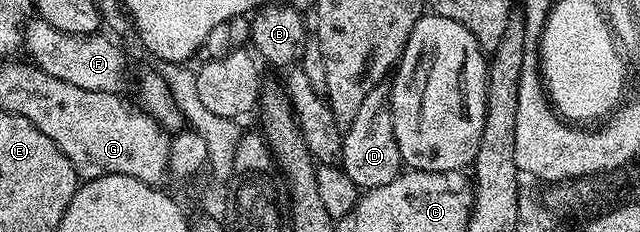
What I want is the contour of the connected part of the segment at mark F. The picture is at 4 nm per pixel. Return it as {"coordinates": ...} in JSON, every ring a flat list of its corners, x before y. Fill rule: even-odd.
{"coordinates":[[31,18,23,30,23,43,26,51,31,51,30,59,35,67,45,74,53,74,53,78,61,78,61,82,69,82,85,90,119,92,123,75,127,72,127,56,117,41,110,40,115,38,103,35,74,36,65,30,57,30,57,26,49,26,49,22]]}

